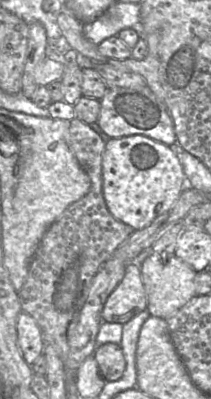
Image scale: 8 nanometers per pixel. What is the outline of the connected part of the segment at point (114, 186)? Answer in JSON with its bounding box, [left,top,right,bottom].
[102,135,192,230]

